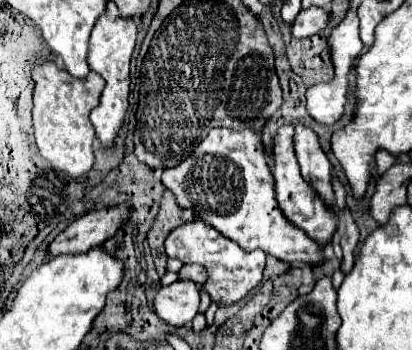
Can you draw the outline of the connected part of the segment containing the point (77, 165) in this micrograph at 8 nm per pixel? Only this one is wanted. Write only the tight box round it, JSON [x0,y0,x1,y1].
[32,61,104,179]

